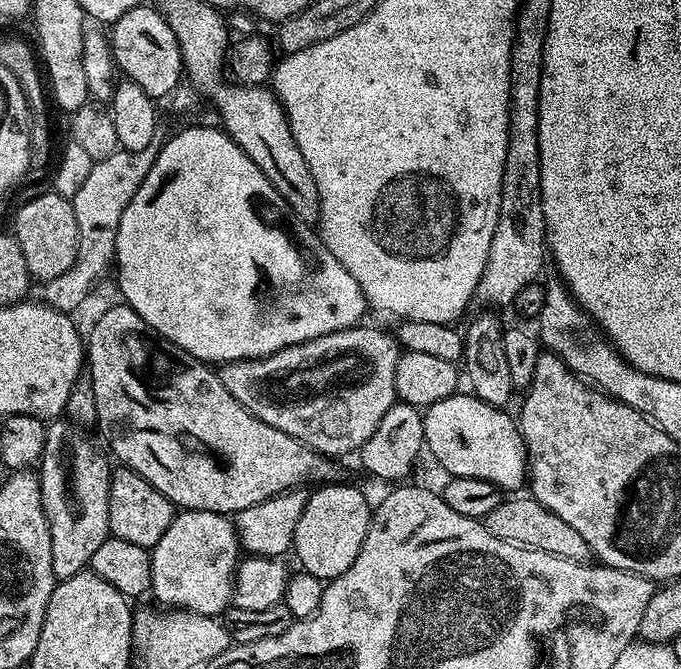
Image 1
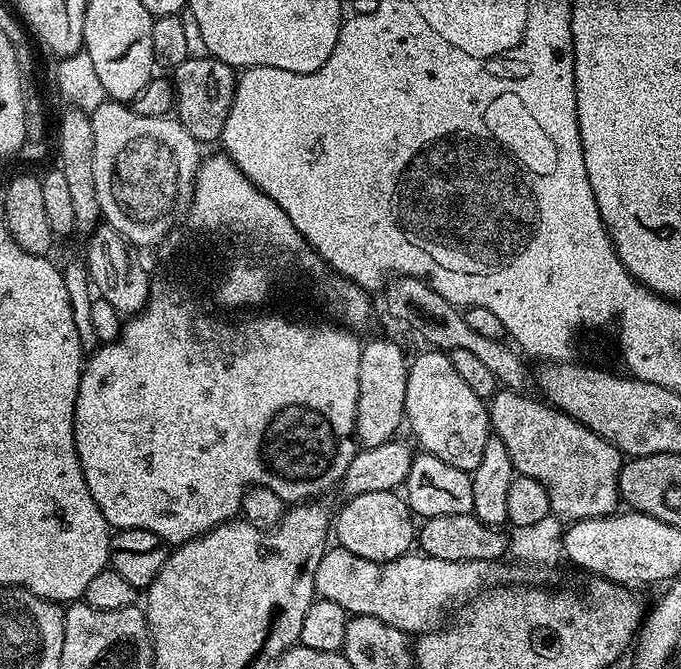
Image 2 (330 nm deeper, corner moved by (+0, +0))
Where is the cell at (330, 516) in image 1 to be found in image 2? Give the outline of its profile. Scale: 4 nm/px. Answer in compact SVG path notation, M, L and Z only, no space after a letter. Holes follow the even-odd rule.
M395 491L375 492L374 494L358 494L345 499L340 513L334 516L334 540L341 548L350 550L350 554L358 554L358 558L366 558L374 562L396 560L399 556L409 555L413 547L417 525L412 525L414 513L403 495Z

